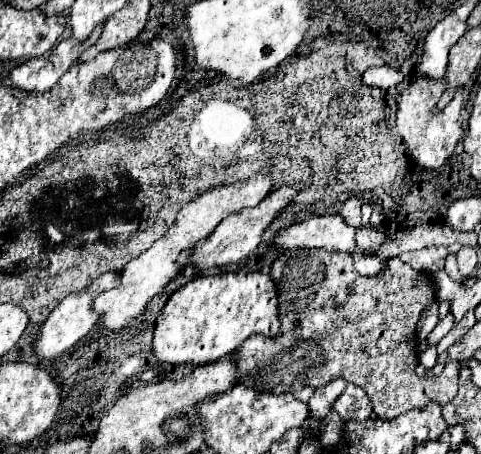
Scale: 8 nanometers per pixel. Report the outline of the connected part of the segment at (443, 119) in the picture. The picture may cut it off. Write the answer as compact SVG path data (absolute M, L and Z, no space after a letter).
M425 75L417 77L405 91L397 95L397 131L403 137L407 145L407 153L417 159L417 163L429 171L439 169L447 163L447 159L453 155L459 139L463 137L463 127L459 123L459 113L464 102L464 87L461 86L455 92L451 105L445 109L437 109L437 101L445 91L445 79L425 79Z

